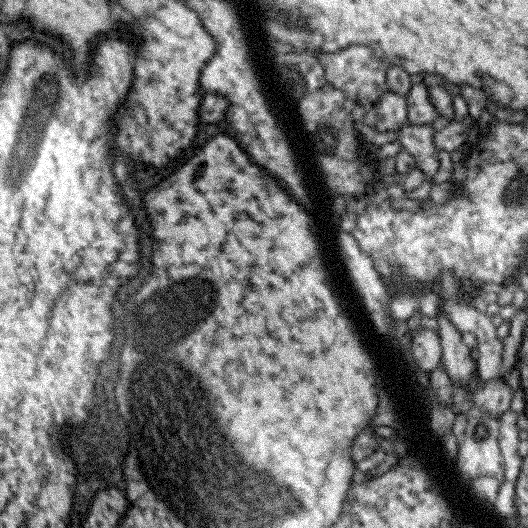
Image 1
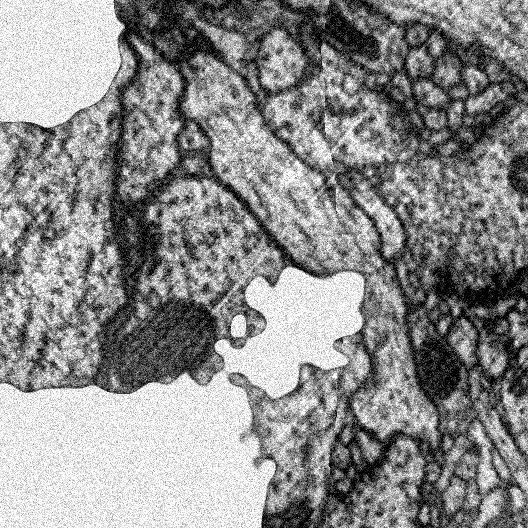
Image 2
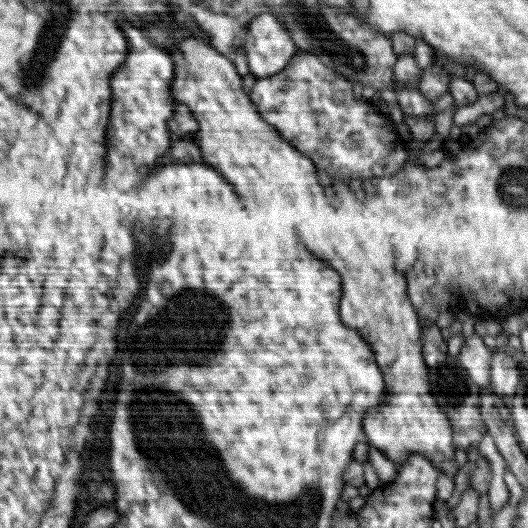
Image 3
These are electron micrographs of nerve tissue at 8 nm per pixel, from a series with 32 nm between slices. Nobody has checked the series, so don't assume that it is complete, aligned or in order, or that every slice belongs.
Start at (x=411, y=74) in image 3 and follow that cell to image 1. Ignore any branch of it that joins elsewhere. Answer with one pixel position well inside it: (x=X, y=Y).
(x=393, y=109)

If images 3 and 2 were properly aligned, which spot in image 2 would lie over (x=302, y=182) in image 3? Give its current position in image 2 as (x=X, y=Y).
(x=315, y=197)

